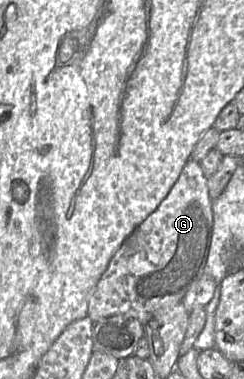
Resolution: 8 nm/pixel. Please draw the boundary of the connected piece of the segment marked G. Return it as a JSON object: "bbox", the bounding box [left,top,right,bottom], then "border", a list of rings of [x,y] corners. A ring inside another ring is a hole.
{"bbox":[87,159,213,326],"border":[[[189,159],[169,194],[112,256],[89,299],[87,316],[96,323],[113,315],[125,315],[145,326],[161,309],[182,301],[190,287],[204,275],[213,232],[212,205],[201,165]]]}

